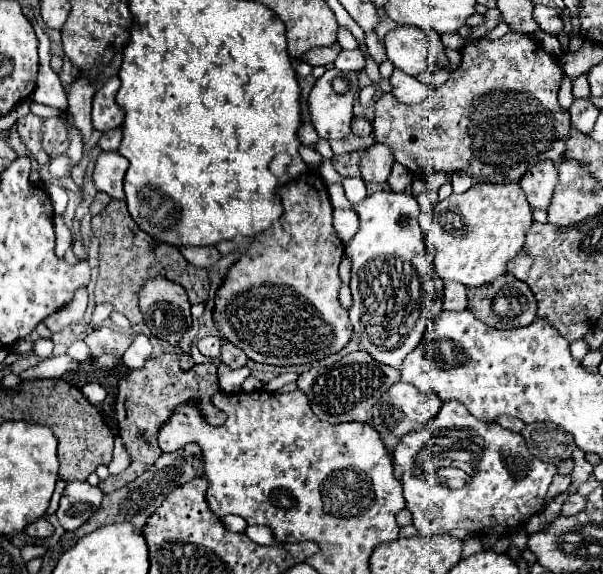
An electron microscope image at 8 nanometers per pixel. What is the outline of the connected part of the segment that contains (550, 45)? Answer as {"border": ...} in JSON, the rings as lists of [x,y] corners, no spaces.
{"border":[[[547,33],[543,37],[543,49],[549,51],[549,53],[553,53],[555,57],[561,55],[561,43],[559,43],[559,39],[553,37],[553,35],[547,35]]]}

